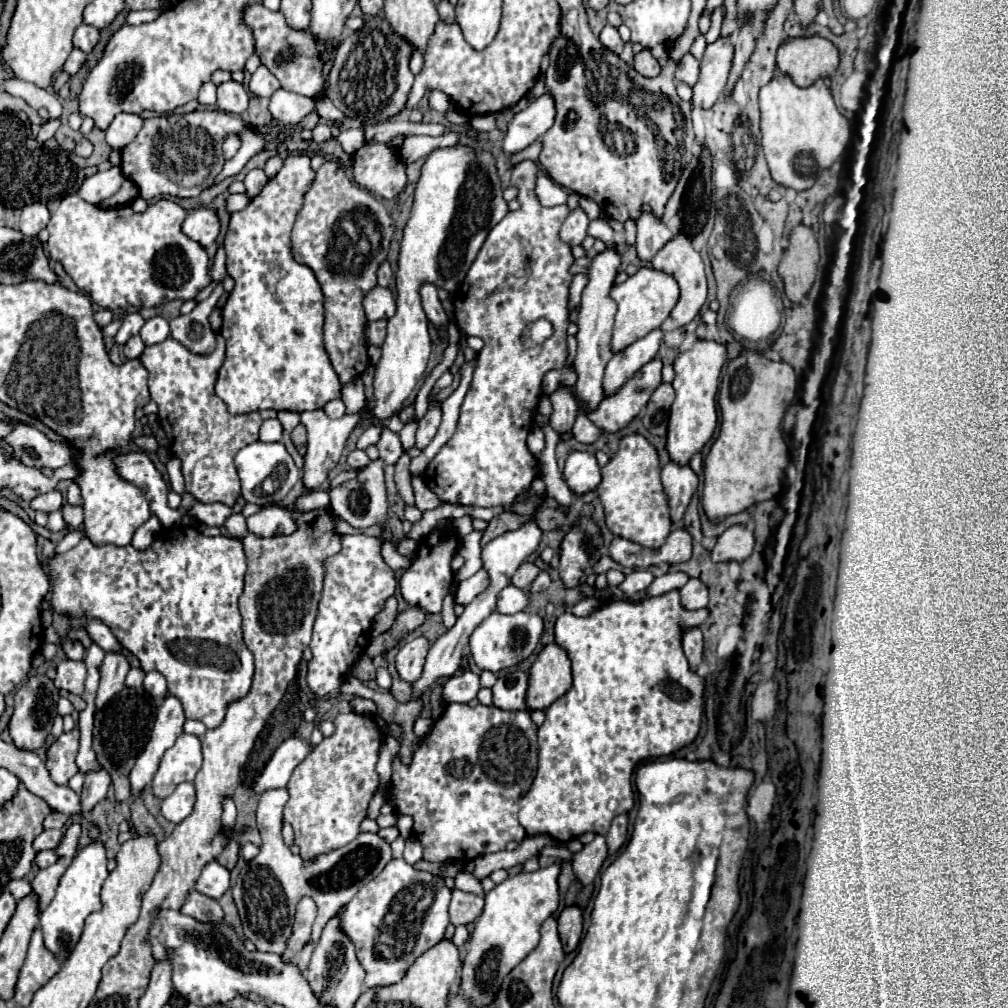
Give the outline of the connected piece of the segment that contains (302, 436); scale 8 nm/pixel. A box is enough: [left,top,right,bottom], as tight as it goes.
[292,424,306,456]

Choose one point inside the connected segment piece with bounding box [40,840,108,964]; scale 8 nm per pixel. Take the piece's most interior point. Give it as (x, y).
(78, 895)

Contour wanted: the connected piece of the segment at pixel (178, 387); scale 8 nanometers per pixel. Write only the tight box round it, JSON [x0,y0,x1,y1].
[140,334,276,506]

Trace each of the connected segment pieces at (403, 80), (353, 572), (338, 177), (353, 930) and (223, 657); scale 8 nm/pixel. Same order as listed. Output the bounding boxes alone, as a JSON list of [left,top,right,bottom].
[[326,16,414,124],[306,534,398,700],[292,160,394,384],[336,858,450,988],[50,526,254,728]]

